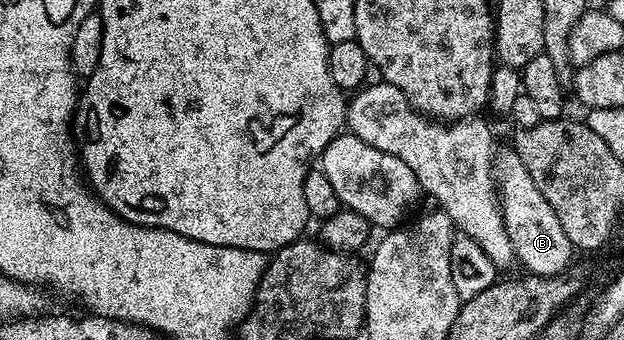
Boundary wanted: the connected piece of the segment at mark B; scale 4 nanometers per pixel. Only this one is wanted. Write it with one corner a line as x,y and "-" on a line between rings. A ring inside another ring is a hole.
507,150
500,160
498,157
493,175
500,196
506,233
513,244
516,261
521,262
528,273
535,275
555,276
570,269
575,249
562,229
557,214
554,214
549,202
546,202
541,192
537,190
528,170
522,166
520,156
513,150

